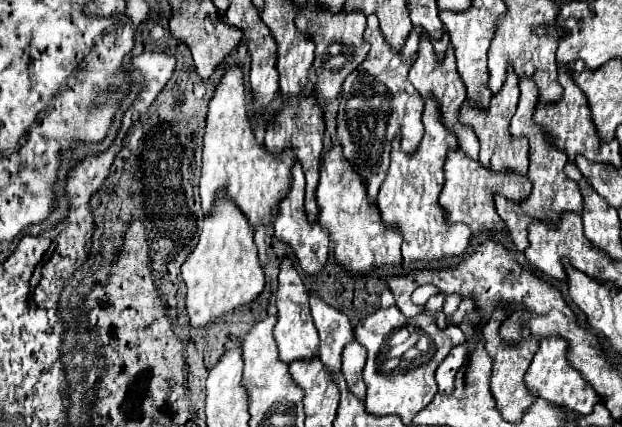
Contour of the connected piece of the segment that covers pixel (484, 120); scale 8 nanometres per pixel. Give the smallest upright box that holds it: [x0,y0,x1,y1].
[460,69,528,175]

